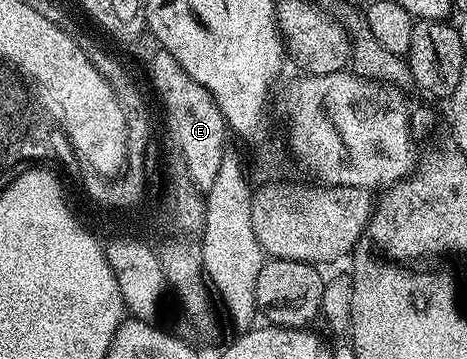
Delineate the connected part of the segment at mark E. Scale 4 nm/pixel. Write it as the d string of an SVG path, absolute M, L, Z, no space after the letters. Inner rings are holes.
M165 51L156 52L154 58L149 61L151 68L151 84L167 111L167 128L175 139L175 148L184 158L187 167L186 174L192 182L201 190L210 190L215 186L217 170L221 166L227 144L227 132L229 125L221 114L217 102L201 86L181 70L177 58L173 58Z

